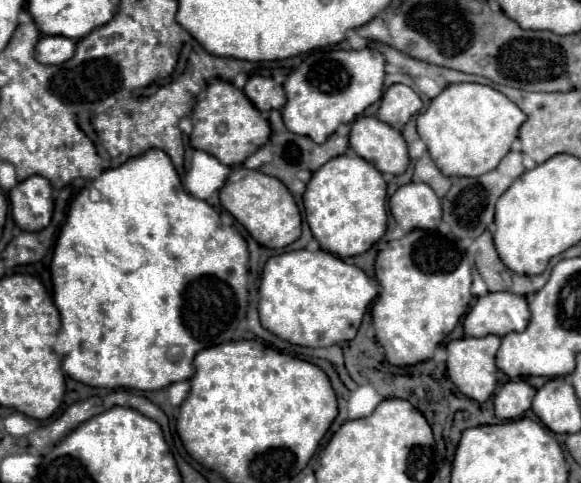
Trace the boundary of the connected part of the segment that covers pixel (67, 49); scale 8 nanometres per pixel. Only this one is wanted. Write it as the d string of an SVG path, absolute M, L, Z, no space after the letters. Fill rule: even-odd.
M42 36L36 46L36 60L40 64L62 64L74 56L74 42L66 36Z

